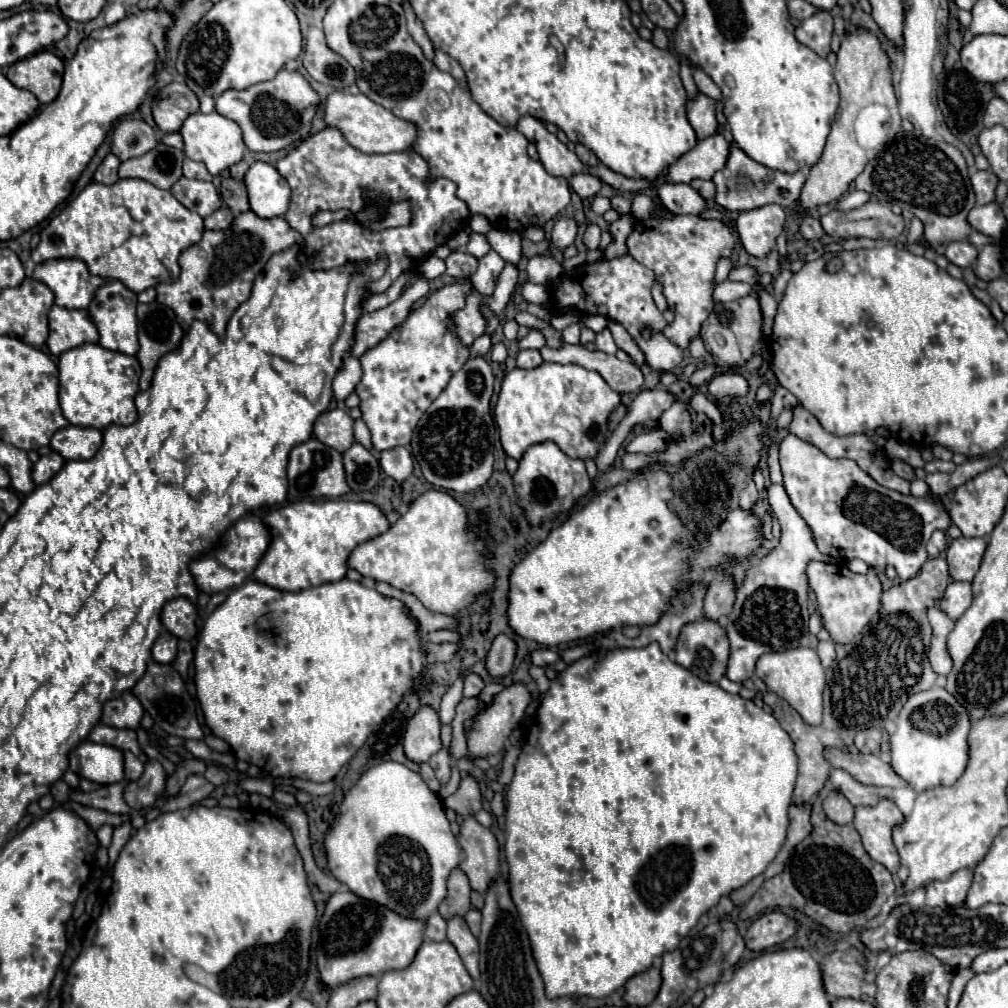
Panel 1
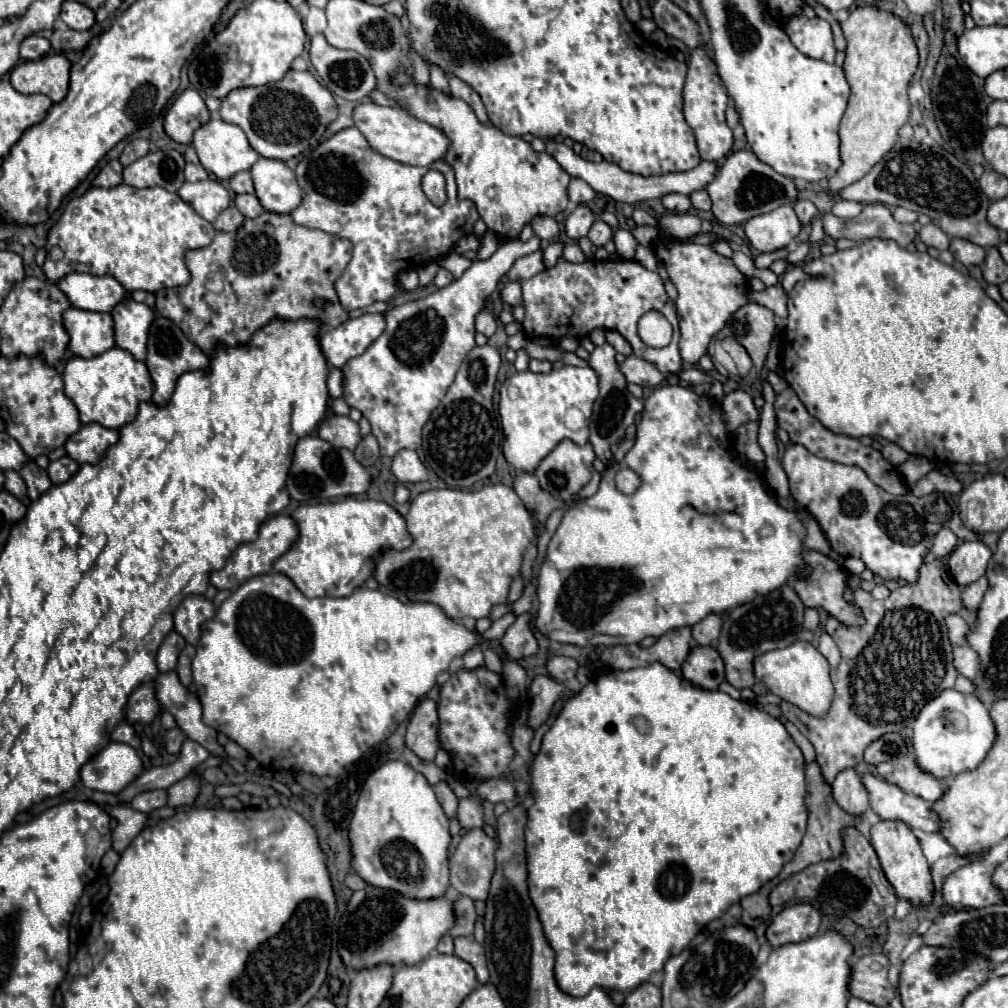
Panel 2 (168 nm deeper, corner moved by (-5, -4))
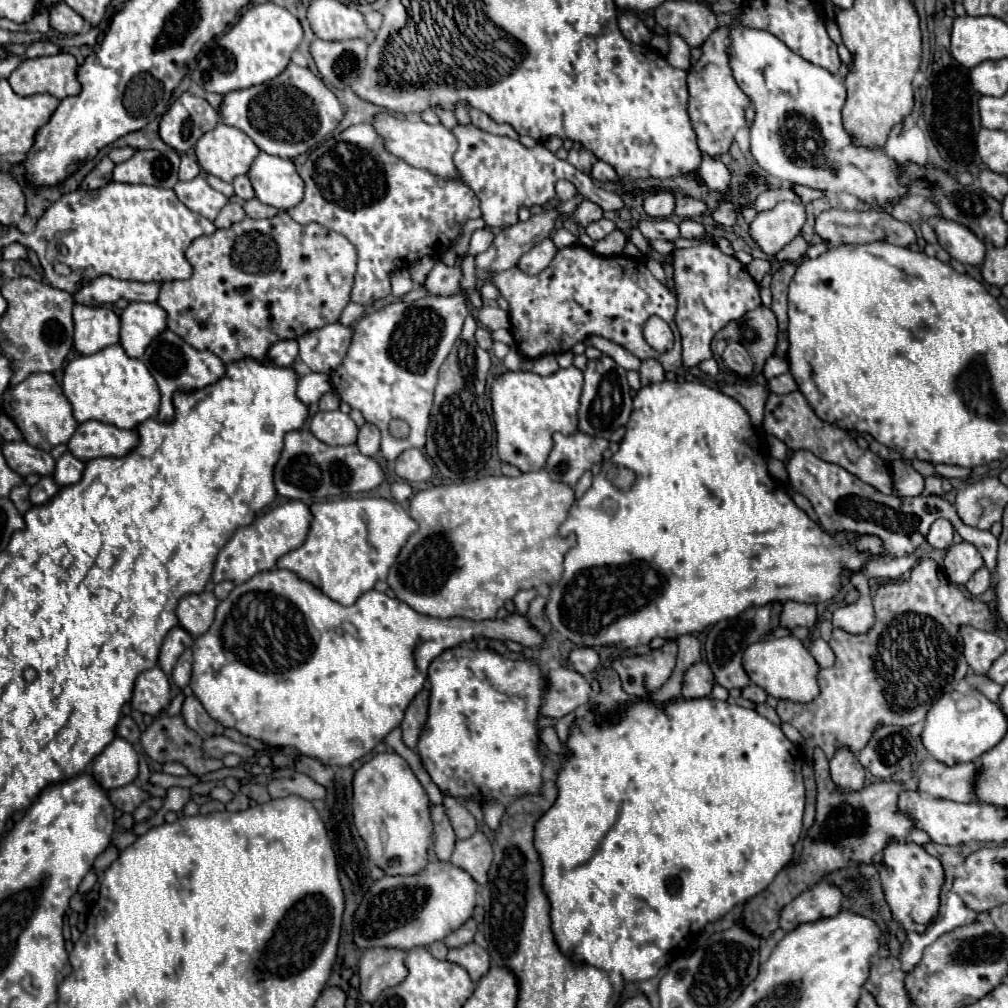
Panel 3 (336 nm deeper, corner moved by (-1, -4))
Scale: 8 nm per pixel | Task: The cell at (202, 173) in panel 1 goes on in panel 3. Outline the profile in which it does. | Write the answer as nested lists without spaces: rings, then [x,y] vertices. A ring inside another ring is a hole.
[[[181,155],[181,167],[179,167],[179,181],[191,181],[201,173],[199,163],[187,155]]]

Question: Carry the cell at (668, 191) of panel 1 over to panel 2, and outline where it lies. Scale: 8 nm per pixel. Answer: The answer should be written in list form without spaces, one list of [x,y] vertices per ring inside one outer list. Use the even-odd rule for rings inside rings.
[[[671,193],[671,195],[665,195],[661,199],[663,207],[669,211],[669,213],[687,213],[691,209],[691,203],[685,195],[679,195],[679,193]]]

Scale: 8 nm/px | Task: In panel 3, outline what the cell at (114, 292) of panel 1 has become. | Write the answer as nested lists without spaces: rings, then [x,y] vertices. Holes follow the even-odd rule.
[[[129,303],[121,313],[121,347],[129,357],[143,357],[147,345],[167,327],[167,315],[157,303]]]

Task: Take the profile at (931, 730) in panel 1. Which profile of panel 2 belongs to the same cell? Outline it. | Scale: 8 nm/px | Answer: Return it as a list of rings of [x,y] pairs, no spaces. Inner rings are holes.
[[[945,689],[937,699],[929,701],[913,725],[913,747],[917,765],[939,779],[955,777],[963,771],[971,771],[985,759],[997,737],[989,709],[975,695],[965,695],[955,689]]]

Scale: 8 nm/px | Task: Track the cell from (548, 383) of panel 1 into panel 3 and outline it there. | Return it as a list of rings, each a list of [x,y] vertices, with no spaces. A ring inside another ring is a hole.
[[[573,365],[567,369],[559,369],[547,377],[541,377],[531,371],[527,371],[527,373],[507,371],[501,377],[497,377],[491,385],[491,405],[493,405],[493,421],[495,421],[495,429],[497,429],[497,453],[499,453],[501,461],[519,467],[523,473],[541,471],[549,457],[549,451],[553,447],[553,433],[569,435],[569,433],[577,431],[571,417],[575,417],[575,413],[577,413],[581,391],[583,391],[583,371]]]

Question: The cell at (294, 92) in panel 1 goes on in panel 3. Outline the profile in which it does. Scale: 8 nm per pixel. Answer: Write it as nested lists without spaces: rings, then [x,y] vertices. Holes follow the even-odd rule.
[[[289,63],[273,81],[231,91],[219,105],[219,117],[225,125],[241,129],[265,153],[277,157],[297,157],[319,145],[341,121],[343,109],[331,89],[309,69]]]

